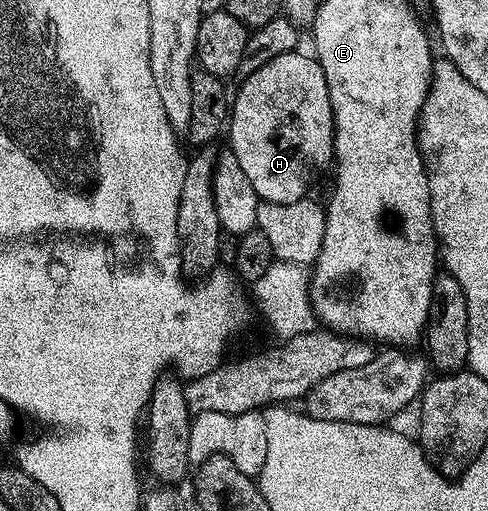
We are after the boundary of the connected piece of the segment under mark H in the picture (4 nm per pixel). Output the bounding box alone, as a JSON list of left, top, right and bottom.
[229,49,335,203]

